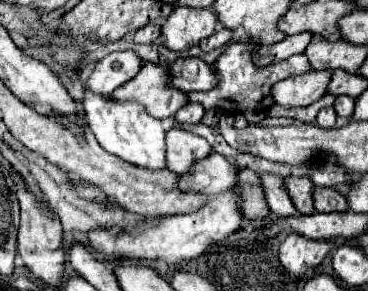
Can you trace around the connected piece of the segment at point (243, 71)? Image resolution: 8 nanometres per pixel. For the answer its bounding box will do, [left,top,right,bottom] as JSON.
[189,39,311,111]

